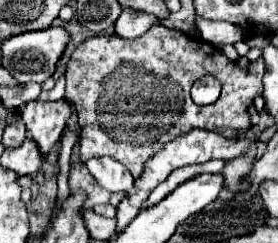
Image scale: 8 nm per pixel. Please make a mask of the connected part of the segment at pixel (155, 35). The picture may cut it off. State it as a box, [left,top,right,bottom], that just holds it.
[66,24,262,178]

